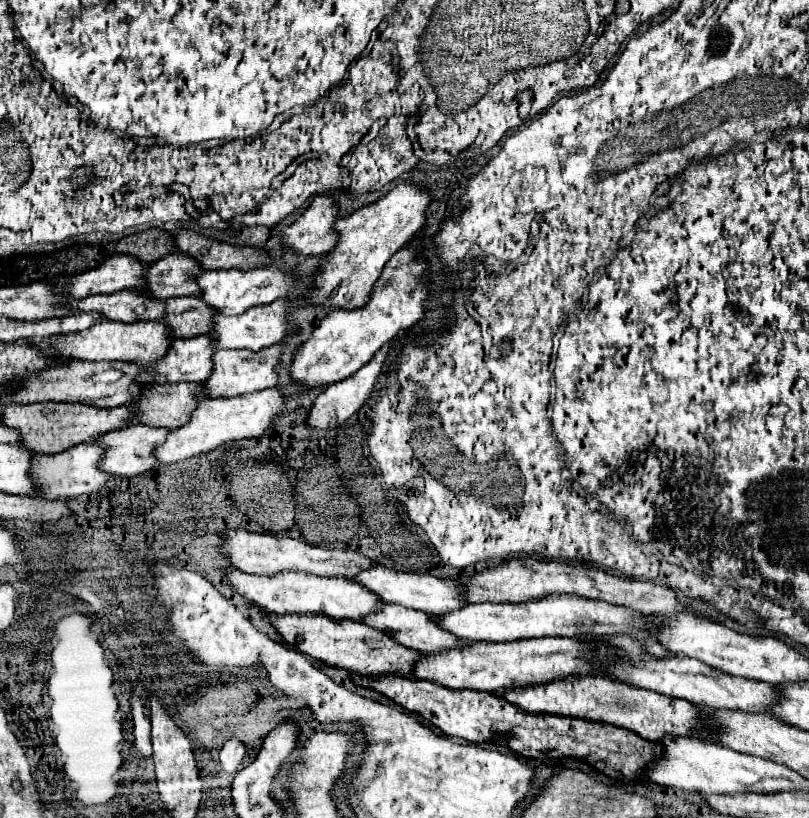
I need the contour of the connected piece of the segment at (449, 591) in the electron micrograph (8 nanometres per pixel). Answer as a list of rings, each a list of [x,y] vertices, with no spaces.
[[[373,564],[367,570],[359,572],[353,582],[361,584],[367,592],[375,594],[385,604],[399,604],[405,608],[421,610],[425,614],[445,614],[449,610],[457,610],[457,606],[465,606],[467,602],[461,602],[461,590],[457,590],[457,580],[441,580],[431,574],[411,574],[411,572],[399,572],[393,568],[385,568],[381,564]]]

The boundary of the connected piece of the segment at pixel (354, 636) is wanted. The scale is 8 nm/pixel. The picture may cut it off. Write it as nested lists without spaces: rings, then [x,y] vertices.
[[[261,610],[269,624],[275,628],[281,638],[293,646],[297,652],[307,654],[315,660],[321,660],[329,666],[345,668],[349,672],[359,672],[359,674],[385,674],[385,672],[397,672],[405,676],[405,666],[417,658],[417,652],[405,650],[403,646],[397,646],[391,638],[385,638],[385,634],[377,634],[377,630],[369,630],[369,626],[361,626],[359,622],[353,620],[333,620],[325,614],[287,614],[287,616],[277,616],[267,610]]]

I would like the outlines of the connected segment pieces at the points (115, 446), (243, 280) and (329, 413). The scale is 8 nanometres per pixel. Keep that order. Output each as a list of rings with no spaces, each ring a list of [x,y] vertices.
[[[127,424],[99,436],[95,444],[105,450],[99,468],[113,476],[135,476],[159,466],[159,462],[153,460],[153,446],[163,442],[165,434],[167,430],[149,430],[147,426]]]
[[[267,266],[267,268],[255,268],[255,270],[247,270],[247,272],[211,270],[211,272],[203,272],[201,276],[197,276],[195,282],[201,290],[199,298],[209,308],[213,308],[217,314],[223,314],[223,316],[239,316],[253,306],[263,306],[263,304],[275,302],[277,298],[287,296],[287,292],[295,286],[295,276],[279,272],[273,266]]]
[[[383,346],[375,356],[373,360],[369,360],[369,364],[365,364],[361,370],[357,370],[355,374],[351,374],[349,378],[341,380],[341,382],[335,382],[331,386],[327,386],[319,396],[317,400],[313,402],[307,418],[305,418],[305,424],[311,426],[311,428],[323,428],[323,430],[331,430],[331,428],[337,428],[339,424],[343,424],[347,418],[351,418],[371,396],[371,390],[373,390],[373,384],[381,372],[381,366],[387,358],[387,352],[389,352],[389,346]]]

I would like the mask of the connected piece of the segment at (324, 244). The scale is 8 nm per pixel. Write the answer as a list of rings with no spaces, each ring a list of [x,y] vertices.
[[[315,196],[309,208],[283,230],[281,244],[301,256],[327,254],[335,242],[333,222],[337,220],[337,206],[329,196]]]

